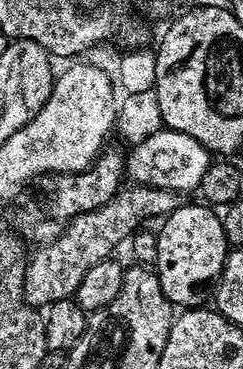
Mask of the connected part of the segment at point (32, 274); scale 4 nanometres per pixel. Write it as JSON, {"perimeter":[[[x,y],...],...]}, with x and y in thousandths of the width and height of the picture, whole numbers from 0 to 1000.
{"perimeter":[[[576,499],[535,501],[486,512],[473,534],[416,556],[403,566],[374,566],[350,577],[305,583],[267,610],[255,634],[235,648],[218,648],[148,669],[140,688],[115,696],[99,748],[99,808],[119,829],[148,840],[193,835],[210,821],[243,813],[300,808],[342,764],[342,751],[358,743],[379,718],[420,713],[428,702],[469,691],[465,680],[498,656],[514,659],[621,591],[642,596],[675,591],[704,575],[765,556],[770,537],[749,518],[704,512],[646,512],[634,504],[584,504]]]}

